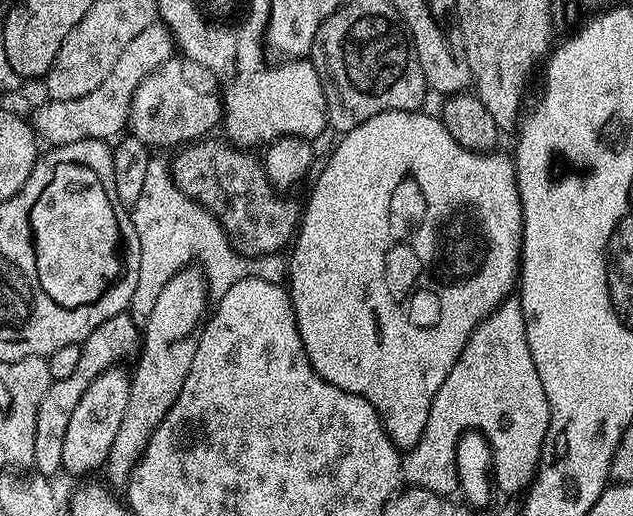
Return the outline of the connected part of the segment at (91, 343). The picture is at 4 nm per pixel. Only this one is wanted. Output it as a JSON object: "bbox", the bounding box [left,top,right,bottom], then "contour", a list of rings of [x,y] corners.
{"bbox":[35,313,141,479],"contour":[[[123,313],[111,316],[111,320],[103,320],[103,324],[99,324],[99,328],[95,328],[95,332],[91,332],[91,336],[87,336],[87,340],[81,343],[81,355],[75,373],[58,382],[52,382],[41,401],[35,424],[36,473],[52,479],[53,473],[61,470],[63,436],[67,436],[67,420],[71,420],[75,404],[83,400],[83,392],[87,392],[91,380],[95,380],[104,370],[125,364],[121,362],[127,361],[128,358],[129,361],[136,359],[141,349],[141,335],[138,323],[128,313]]]}

